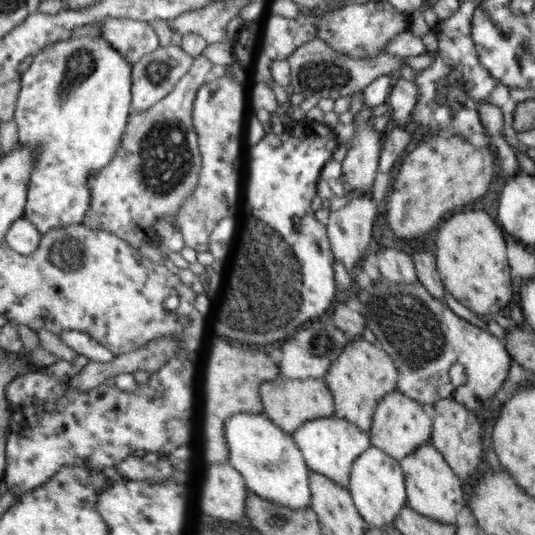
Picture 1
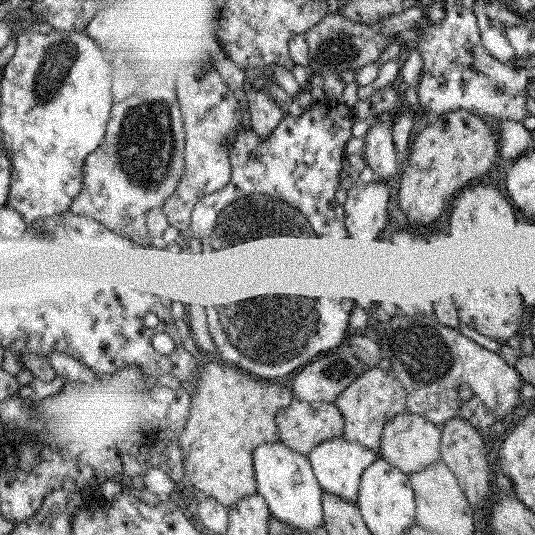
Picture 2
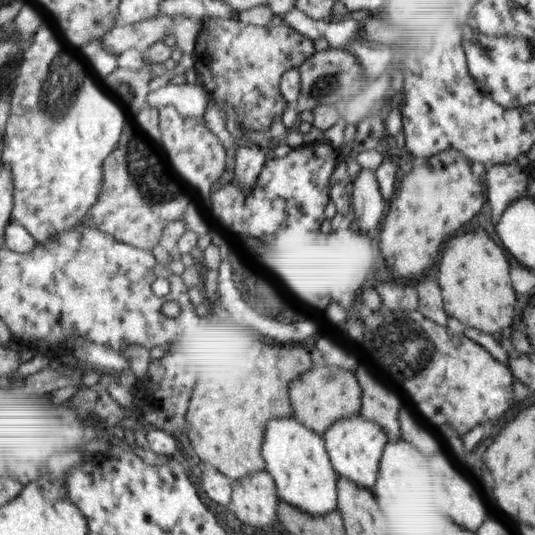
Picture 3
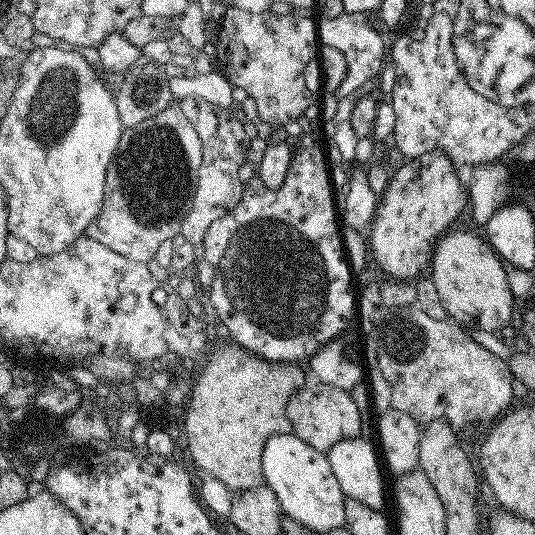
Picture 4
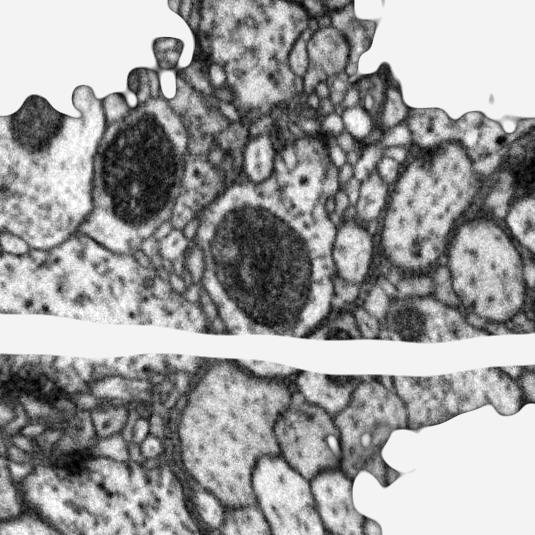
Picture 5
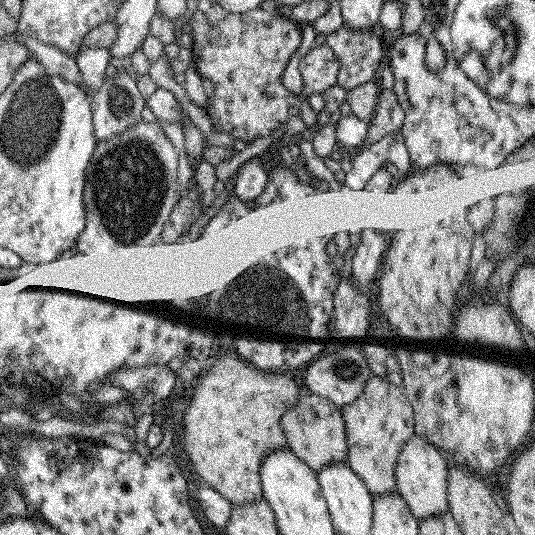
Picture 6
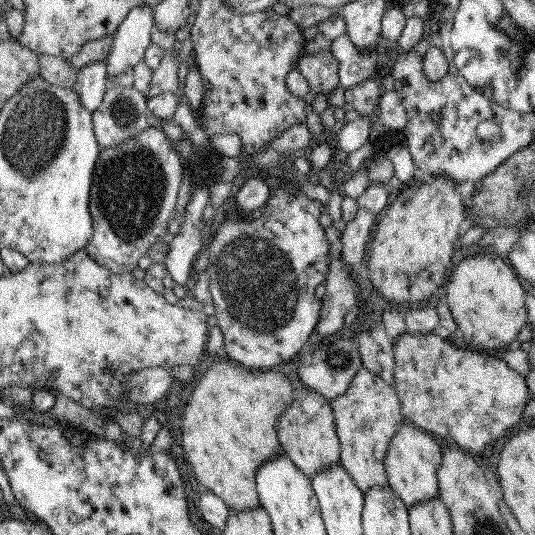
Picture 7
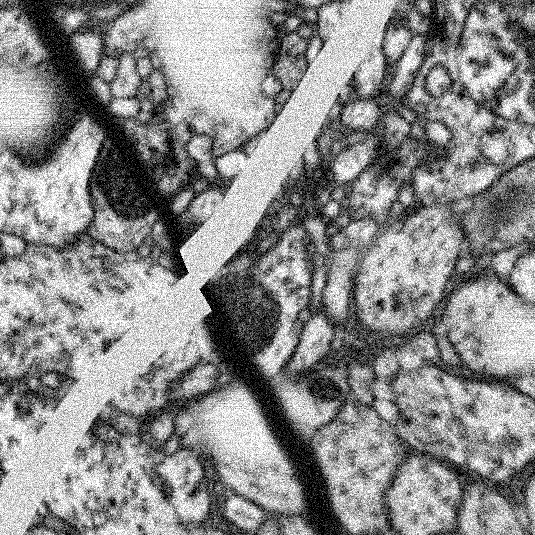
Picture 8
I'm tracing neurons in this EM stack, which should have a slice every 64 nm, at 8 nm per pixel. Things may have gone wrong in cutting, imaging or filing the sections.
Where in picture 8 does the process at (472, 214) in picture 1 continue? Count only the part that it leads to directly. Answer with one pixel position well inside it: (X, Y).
(487, 326)

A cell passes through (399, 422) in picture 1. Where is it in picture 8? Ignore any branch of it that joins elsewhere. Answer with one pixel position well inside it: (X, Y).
(427, 499)

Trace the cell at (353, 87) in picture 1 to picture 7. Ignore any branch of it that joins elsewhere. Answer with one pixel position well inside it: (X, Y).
(320, 71)

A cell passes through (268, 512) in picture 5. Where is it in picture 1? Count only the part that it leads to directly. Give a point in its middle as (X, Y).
(267, 457)

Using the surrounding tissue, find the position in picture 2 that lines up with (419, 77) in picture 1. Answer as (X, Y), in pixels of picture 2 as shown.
(432, 52)

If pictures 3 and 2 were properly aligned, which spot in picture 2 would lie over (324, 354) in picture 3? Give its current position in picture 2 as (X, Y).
(305, 394)

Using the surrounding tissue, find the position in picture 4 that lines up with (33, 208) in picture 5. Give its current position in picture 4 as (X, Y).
(42, 213)

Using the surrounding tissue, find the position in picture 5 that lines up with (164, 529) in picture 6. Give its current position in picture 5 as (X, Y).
(160, 533)

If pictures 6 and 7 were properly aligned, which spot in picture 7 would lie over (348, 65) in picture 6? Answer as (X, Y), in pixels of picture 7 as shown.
(352, 67)

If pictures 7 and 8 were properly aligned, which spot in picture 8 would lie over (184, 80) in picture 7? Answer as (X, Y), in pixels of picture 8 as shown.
(151, 87)

